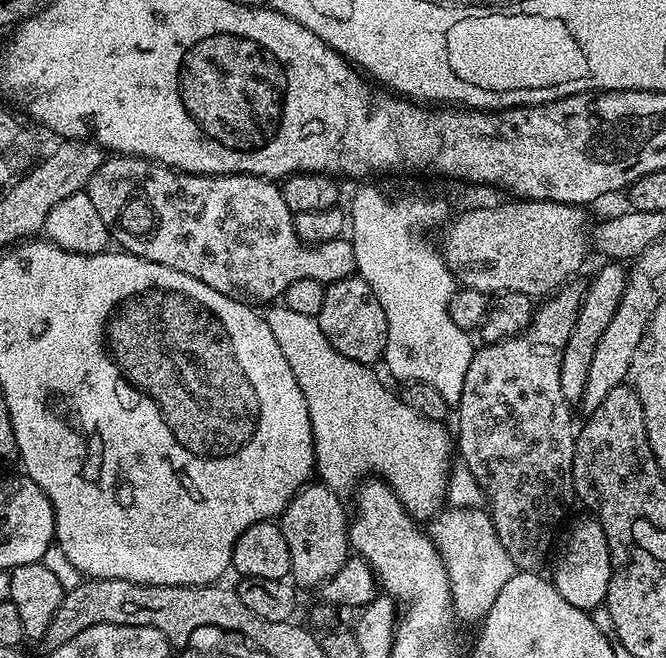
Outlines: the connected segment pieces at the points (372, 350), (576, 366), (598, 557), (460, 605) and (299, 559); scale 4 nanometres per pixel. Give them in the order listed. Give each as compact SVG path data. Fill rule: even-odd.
M360 275L347 276L327 285L326 299L322 301L322 310L316 320L331 346L346 358L371 366L383 361L386 350L386 310L382 310L382 302L378 302L378 294L374 294L372 285Z
M604 262L604 265L593 274L588 289L583 289L578 318L574 322L574 328L570 330L566 350L562 350L560 385L565 400L579 402L584 397L586 377L590 370L590 361L594 358L594 349L598 346L598 338L602 338L606 326L610 326L610 318L614 318L614 310L618 310L618 302L622 302L627 281L628 274L623 263Z
M585 517L574 521L568 530L565 529L556 552L558 556L552 581L566 602L588 612L607 599L612 563L609 558L609 544L601 524L595 517Z
M451 507L441 511L429 523L428 533L446 566L457 619L473 624L483 620L494 606L499 591L516 571L513 559L494 530L491 515L482 508Z
M309 482L284 507L278 517L286 546L290 546L290 580L301 589L319 589L347 562L349 513L344 513L345 501L337 497L324 483Z

